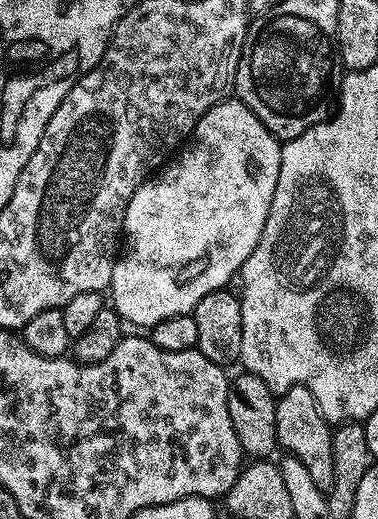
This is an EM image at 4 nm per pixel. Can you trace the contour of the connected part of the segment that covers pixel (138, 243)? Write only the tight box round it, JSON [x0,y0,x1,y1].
[108,99,282,327]

